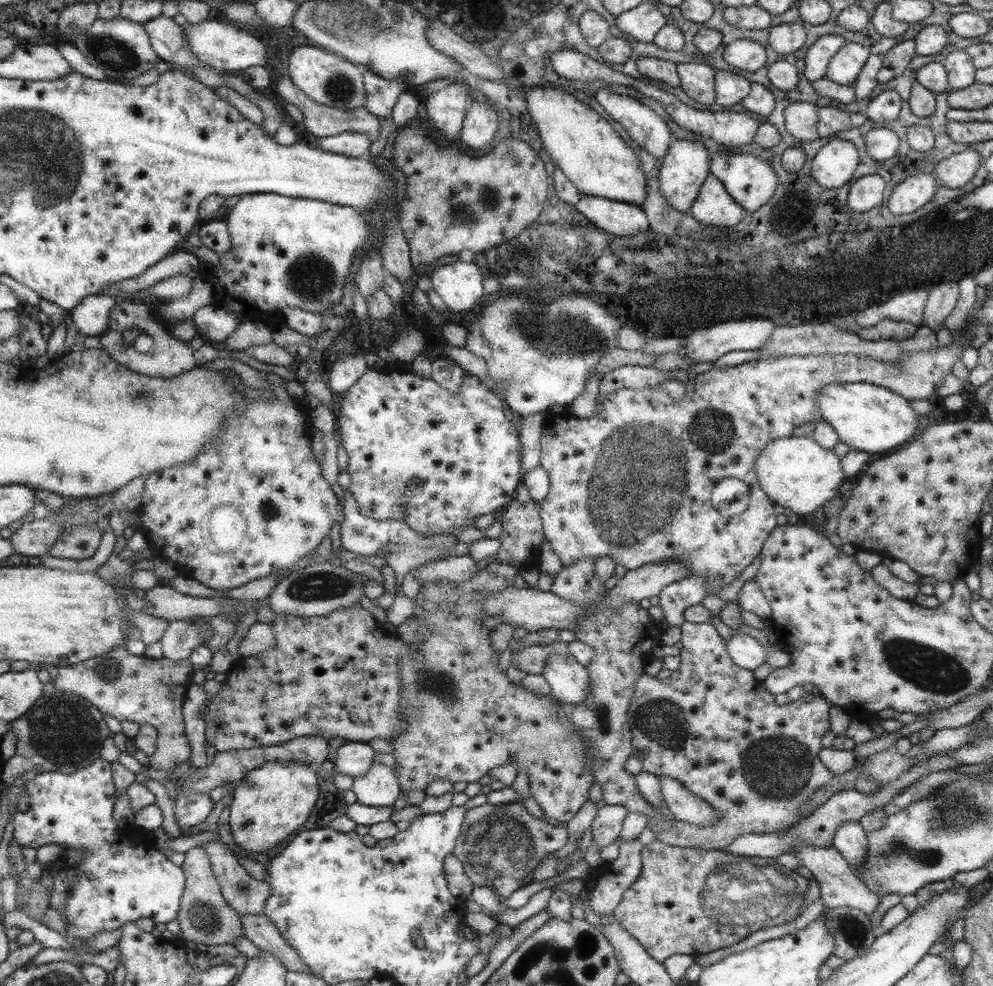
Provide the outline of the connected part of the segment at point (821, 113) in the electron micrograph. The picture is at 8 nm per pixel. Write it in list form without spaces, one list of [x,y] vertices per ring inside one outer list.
[[[823,107],[818,109],[818,134],[826,138],[836,132],[852,130],[861,127],[869,119],[864,113],[846,113],[834,107]]]

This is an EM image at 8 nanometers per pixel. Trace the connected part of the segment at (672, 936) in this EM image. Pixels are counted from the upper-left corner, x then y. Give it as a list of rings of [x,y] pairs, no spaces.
[[[652,841],[641,850],[641,873],[637,881],[625,892],[622,902],[613,910],[617,921],[658,962],[672,954],[690,954],[697,957],[720,948],[746,942],[750,934],[769,926],[792,921],[806,902],[809,880],[794,869],[780,865],[775,858],[735,855],[728,851],[702,850],[670,846]]]

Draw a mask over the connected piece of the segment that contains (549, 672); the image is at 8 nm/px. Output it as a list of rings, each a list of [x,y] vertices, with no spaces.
[[[550,656],[542,676],[550,685],[551,697],[554,700],[577,705],[589,695],[591,686],[588,669],[571,656]]]

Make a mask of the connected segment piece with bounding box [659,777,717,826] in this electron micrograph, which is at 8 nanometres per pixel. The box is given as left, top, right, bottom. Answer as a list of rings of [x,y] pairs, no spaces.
[[[659,777],[662,799],[676,819],[696,826],[710,826],[717,821],[715,810],[706,801],[689,792],[678,779]]]

